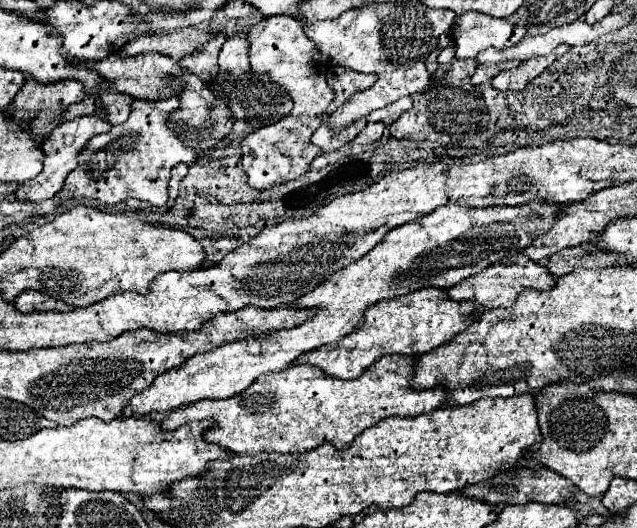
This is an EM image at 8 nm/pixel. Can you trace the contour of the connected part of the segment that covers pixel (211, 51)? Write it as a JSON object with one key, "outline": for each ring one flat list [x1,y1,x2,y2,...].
{"outline":[[219,32,213,40,209,40,199,54,191,54,191,56,185,56,181,60,181,68,197,74,205,84,213,82,217,78,217,72,219,72,219,66,217,66,217,56,219,56,219,50,225,42,225,34]]}

